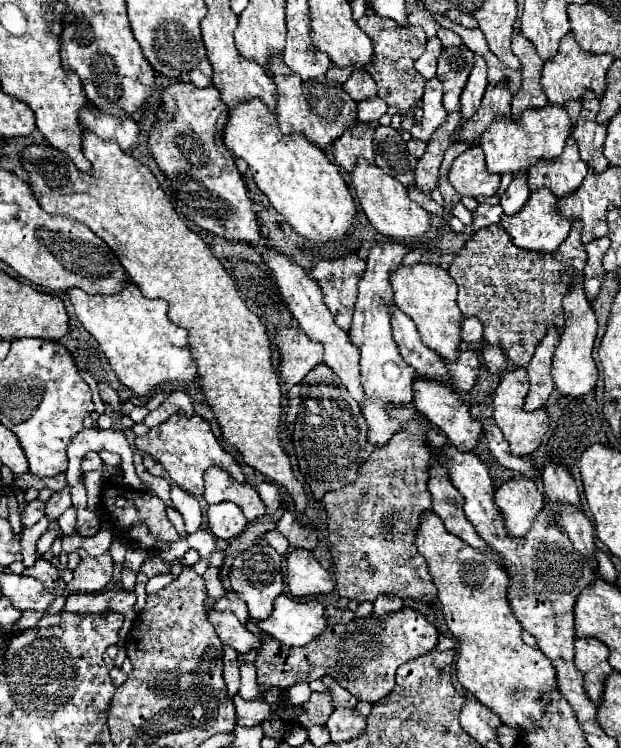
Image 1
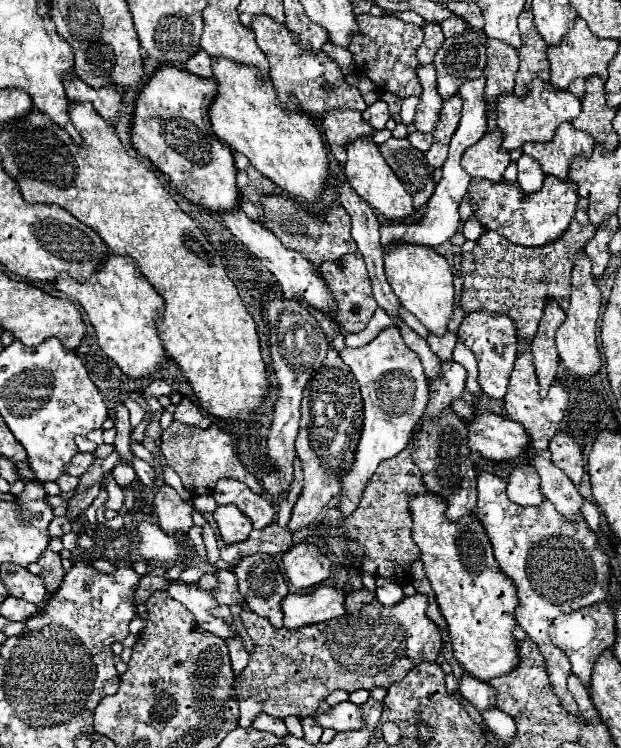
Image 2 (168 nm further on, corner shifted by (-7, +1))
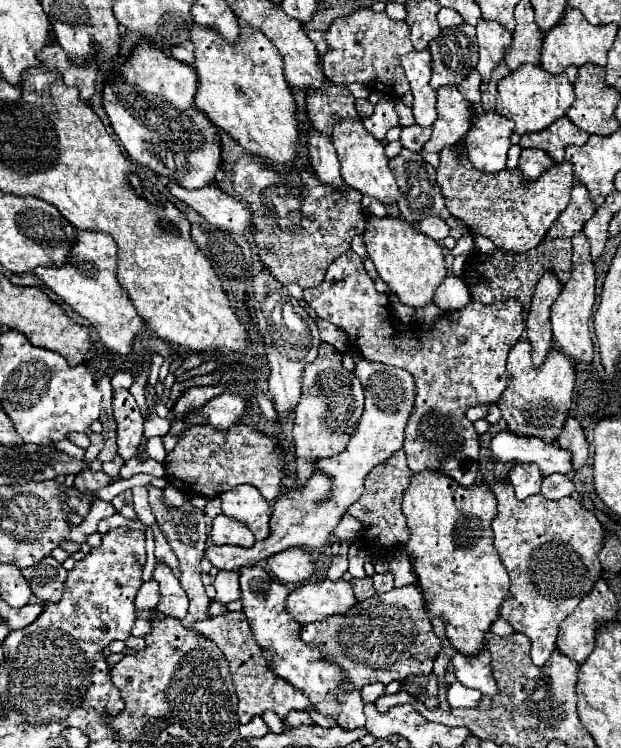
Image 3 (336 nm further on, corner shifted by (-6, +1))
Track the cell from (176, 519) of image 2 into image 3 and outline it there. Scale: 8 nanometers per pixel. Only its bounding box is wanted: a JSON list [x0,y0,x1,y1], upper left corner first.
[164,486,186,508]

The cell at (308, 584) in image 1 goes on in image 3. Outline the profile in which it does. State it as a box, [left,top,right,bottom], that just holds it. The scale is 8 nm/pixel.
[268,548,314,584]

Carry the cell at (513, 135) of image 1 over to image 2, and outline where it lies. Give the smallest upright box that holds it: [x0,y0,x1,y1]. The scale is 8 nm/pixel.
[497,80,581,152]

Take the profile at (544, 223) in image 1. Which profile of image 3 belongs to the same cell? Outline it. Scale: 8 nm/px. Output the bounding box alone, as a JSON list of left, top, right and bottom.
[436,144,574,254]

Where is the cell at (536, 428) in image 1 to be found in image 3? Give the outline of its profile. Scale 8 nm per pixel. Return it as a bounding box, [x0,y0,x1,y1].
[496,340,574,444]

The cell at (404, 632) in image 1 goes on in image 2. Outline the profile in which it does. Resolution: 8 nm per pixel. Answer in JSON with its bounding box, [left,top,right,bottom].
[235,594,443,728]

